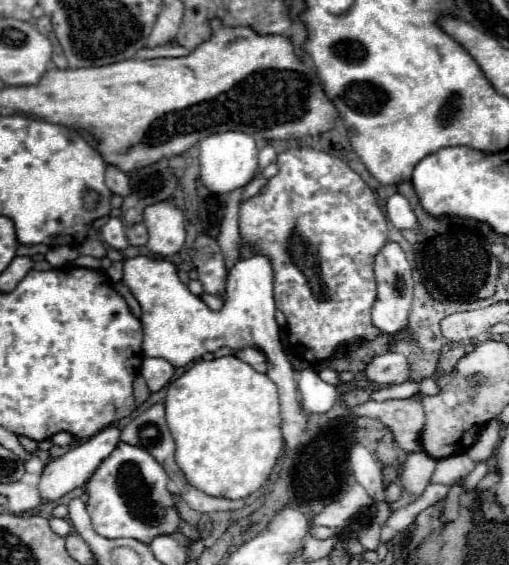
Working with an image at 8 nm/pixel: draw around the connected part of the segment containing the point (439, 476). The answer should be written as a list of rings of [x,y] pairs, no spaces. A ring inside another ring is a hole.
[[[454,454],[454,456],[442,458],[436,464],[432,482],[440,482],[440,484],[448,484],[448,486],[462,482],[470,474],[470,470],[472,470],[470,466],[476,466],[476,462],[468,454]]]

